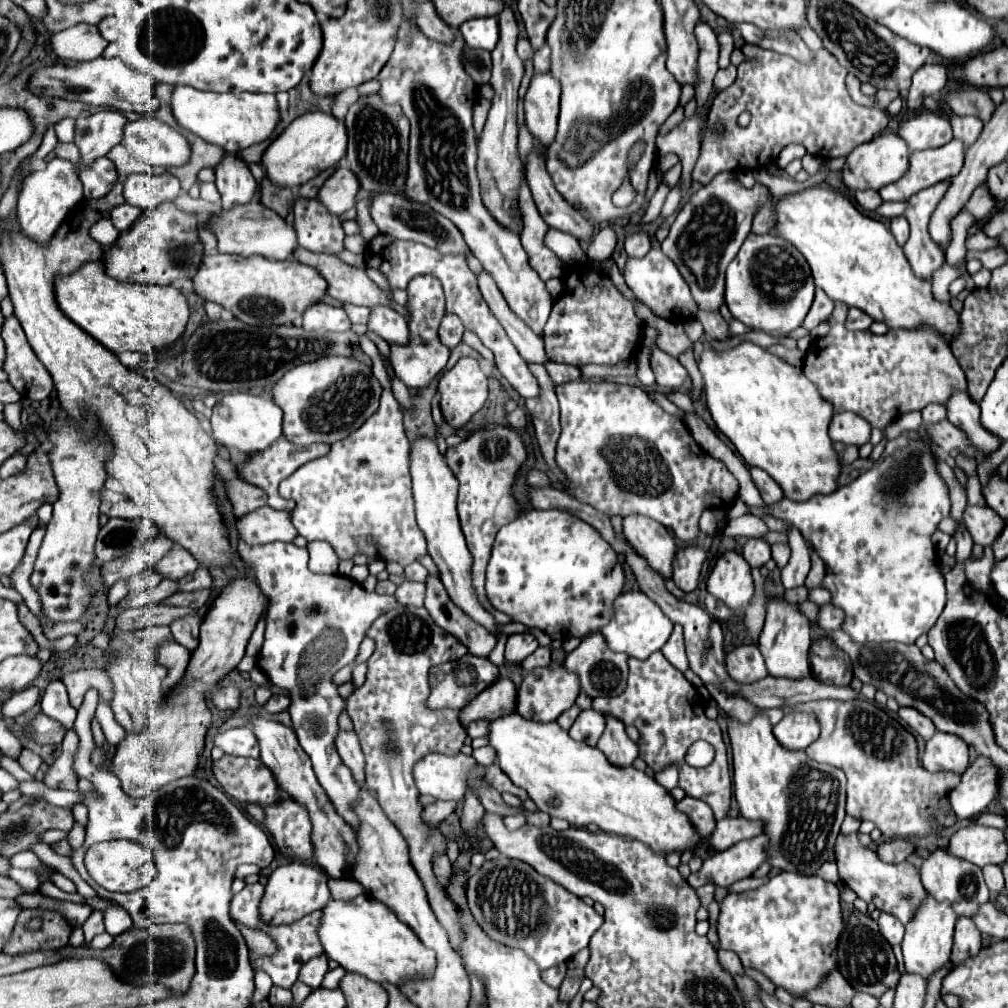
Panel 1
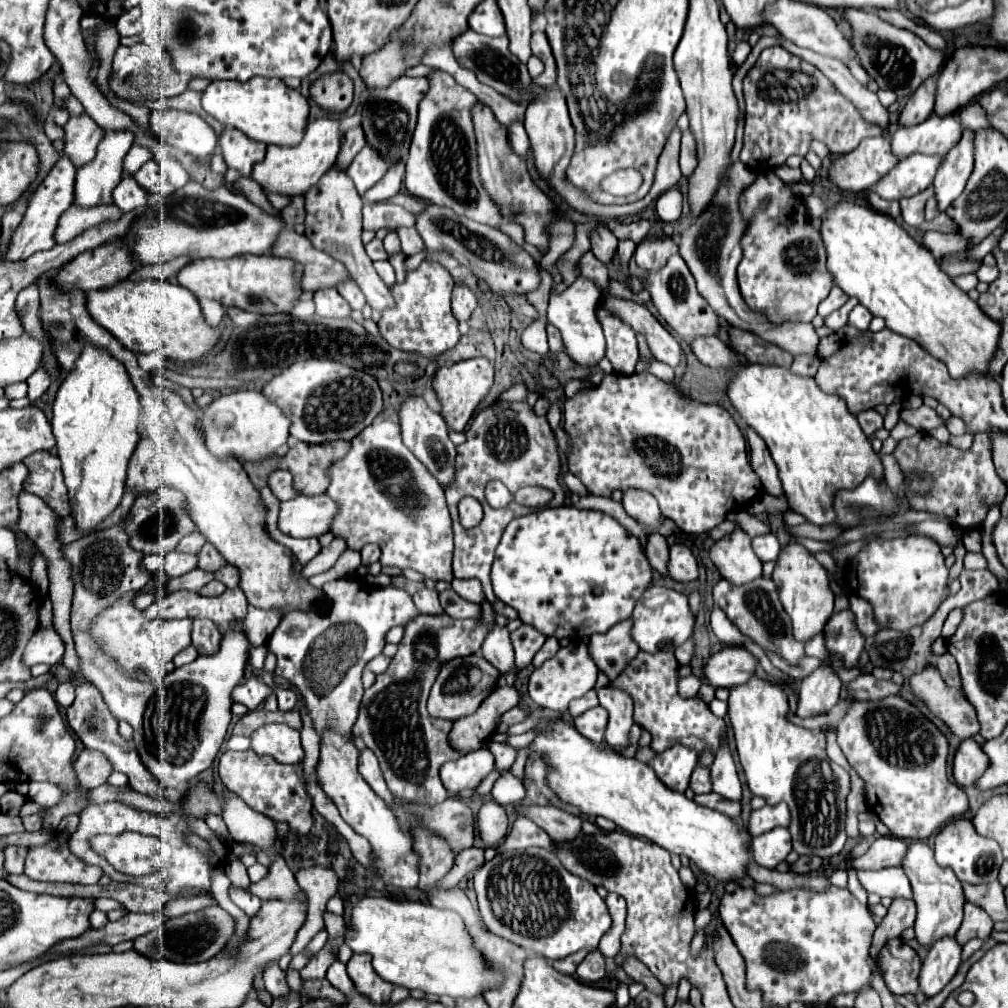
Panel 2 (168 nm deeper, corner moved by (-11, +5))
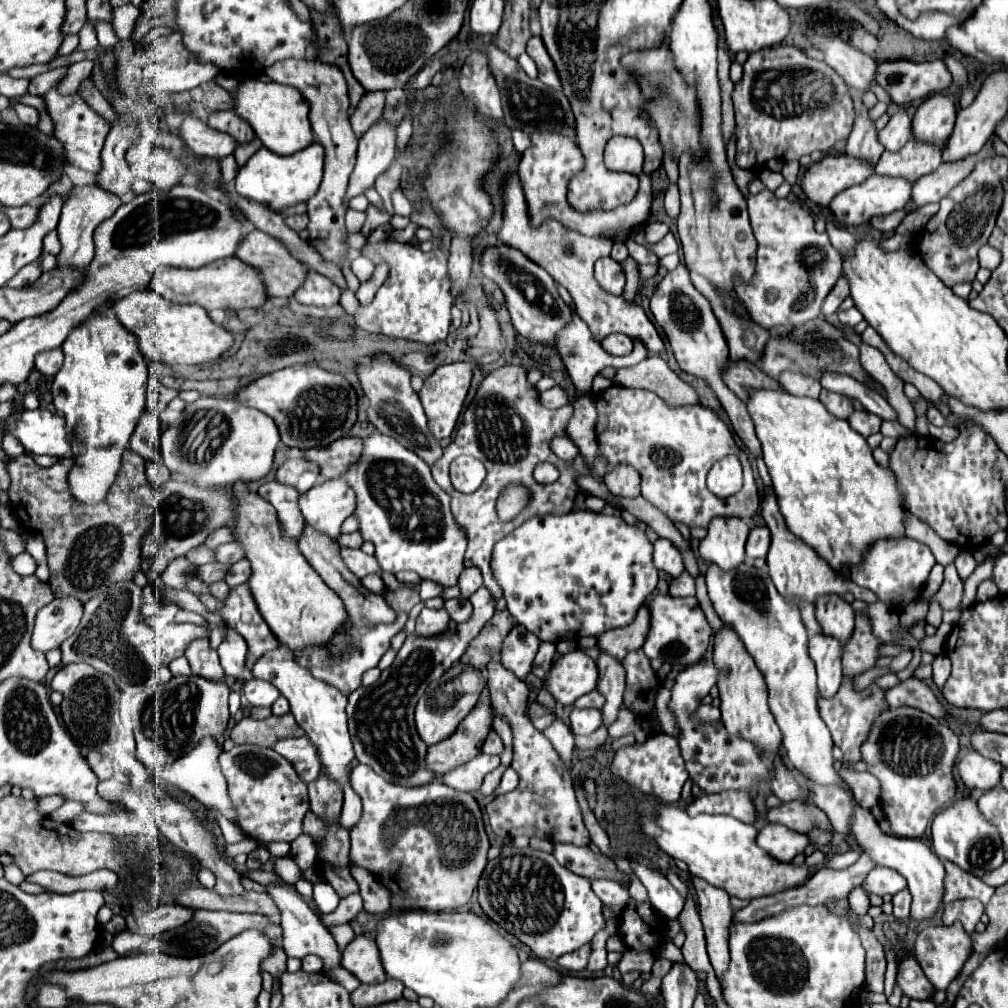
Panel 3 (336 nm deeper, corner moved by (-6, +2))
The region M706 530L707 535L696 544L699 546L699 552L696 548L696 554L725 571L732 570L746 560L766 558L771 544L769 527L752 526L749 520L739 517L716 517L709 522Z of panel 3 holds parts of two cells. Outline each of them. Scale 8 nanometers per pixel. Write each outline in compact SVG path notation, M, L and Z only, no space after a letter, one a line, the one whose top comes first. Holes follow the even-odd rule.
M716 517L709 522L707 535L697 542L699 552L696 548L697 556L701 556L708 563L719 566L721 570L732 570L747 560L745 547L747 537L749 537L751 522L739 517Z
M766 525L751 526L745 547L747 560L766 558L770 544L771 535L769 527L767 527Z

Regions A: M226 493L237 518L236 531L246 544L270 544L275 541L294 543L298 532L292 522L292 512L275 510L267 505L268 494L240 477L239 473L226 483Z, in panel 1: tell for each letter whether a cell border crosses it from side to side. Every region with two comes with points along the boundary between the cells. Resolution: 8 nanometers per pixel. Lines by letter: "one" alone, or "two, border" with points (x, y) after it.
A: two, border (266, 505), (248, 511), (237, 519)

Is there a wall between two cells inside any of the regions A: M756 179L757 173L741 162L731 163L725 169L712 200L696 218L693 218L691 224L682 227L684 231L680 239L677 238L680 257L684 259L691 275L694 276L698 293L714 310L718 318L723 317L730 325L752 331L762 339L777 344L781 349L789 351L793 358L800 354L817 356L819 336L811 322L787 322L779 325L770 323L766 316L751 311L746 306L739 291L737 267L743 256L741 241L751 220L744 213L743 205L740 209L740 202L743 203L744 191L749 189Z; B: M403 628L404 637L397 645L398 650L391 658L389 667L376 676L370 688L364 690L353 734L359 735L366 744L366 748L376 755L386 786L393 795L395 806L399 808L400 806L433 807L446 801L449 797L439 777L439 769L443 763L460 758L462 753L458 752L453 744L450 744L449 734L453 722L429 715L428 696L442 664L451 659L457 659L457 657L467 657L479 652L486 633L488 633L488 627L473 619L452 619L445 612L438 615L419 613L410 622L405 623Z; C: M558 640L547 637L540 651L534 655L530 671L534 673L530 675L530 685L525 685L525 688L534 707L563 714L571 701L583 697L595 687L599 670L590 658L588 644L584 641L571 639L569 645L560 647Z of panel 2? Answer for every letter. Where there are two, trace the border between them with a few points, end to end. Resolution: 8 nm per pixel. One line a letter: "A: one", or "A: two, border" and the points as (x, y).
A: one
B: one
C: two, border (560, 647), (541, 665), (532, 668)

